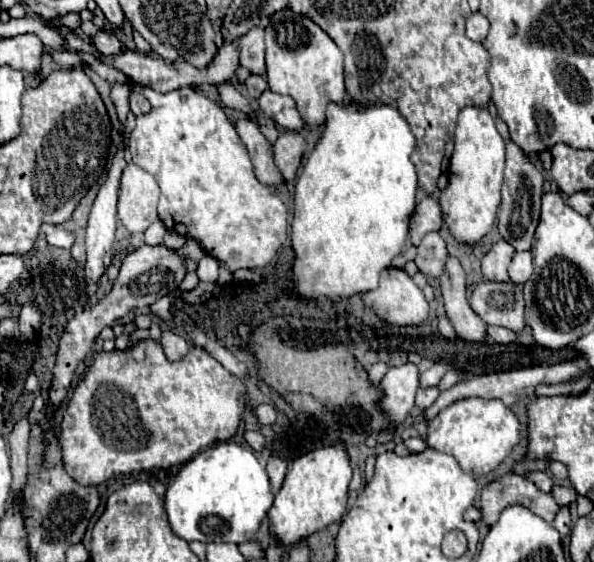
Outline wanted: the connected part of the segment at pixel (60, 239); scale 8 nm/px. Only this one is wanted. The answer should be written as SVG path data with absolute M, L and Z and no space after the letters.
M42 224L40 231L45 235L49 244L58 248L71 248L75 240L75 236L72 233L63 230L57 225Z

